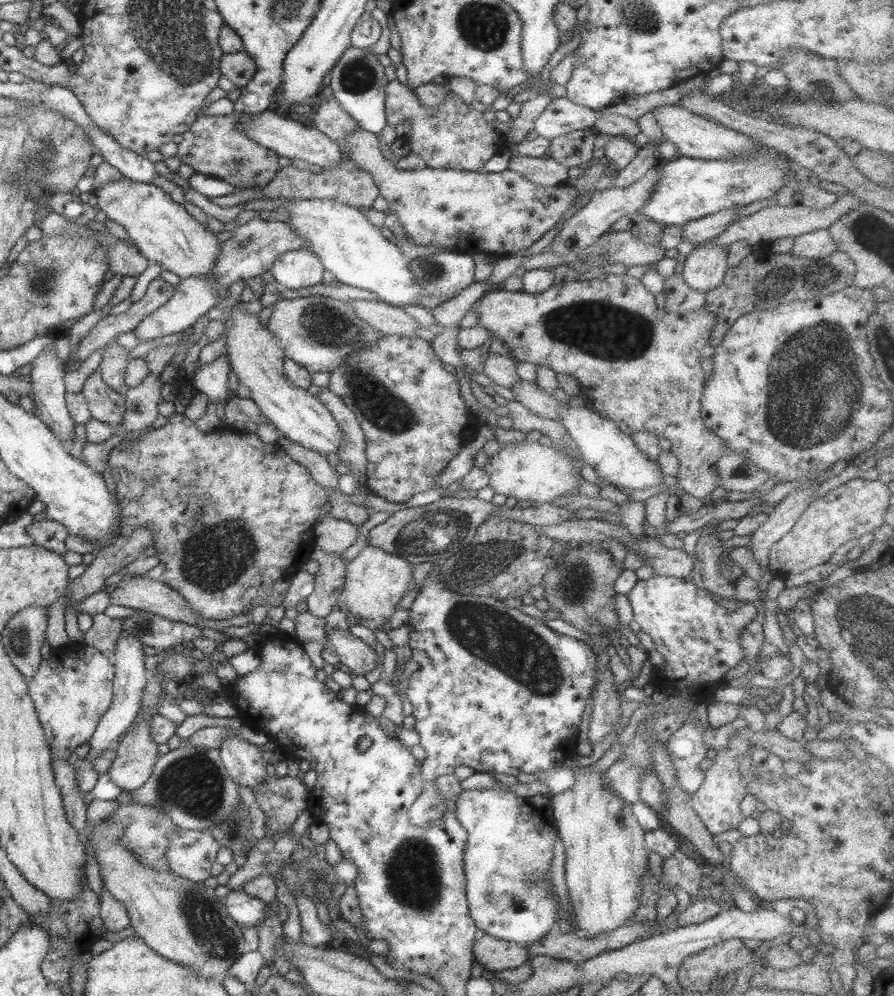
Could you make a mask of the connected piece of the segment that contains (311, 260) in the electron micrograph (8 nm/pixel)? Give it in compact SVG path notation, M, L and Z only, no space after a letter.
M287 250L269 266L281 290L297 290L321 283L324 268L311 250Z

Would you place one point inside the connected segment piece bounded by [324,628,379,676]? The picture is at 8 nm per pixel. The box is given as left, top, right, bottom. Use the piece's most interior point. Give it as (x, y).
(351, 651)

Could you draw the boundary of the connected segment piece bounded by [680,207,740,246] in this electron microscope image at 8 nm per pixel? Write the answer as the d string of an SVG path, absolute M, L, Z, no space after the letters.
M729 207L683 224L680 228L681 240L689 241L693 246L697 246L714 239L736 218L739 209L739 207Z

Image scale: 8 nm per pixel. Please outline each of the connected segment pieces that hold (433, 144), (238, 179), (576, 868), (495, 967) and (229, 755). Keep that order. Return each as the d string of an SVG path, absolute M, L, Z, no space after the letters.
M396 80L389 81L384 88L385 122L387 126L397 126L411 120L409 132L403 139L410 146L410 154L415 154L424 163L436 169L462 171L483 171L483 166L491 156L499 152L499 134L483 119L481 109L475 104L466 104L459 96L446 88L447 97L435 107L423 107L414 91Z
M233 111L223 116L197 117L191 126L181 133L182 140L177 144L177 158L181 163L191 166L195 173L221 179L236 189L245 187L264 187L279 169L278 154L251 140L237 129L240 113Z
M574 769L575 783L563 792L550 795L551 810L555 819L557 835L564 846L565 885L571 901L572 921L579 938L592 938L599 933L607 933L629 922L631 914L638 908L640 877L649 874L644 831L631 813L631 805L611 793L601 779L601 771Z
M481 934L475 939L472 954L474 962L481 965L485 973L490 975L524 965L528 953L526 948L513 942L505 942Z
M225 736L217 746L219 758L229 778L236 785L247 786L252 791L269 773L268 765L261 757L262 749L235 736Z

